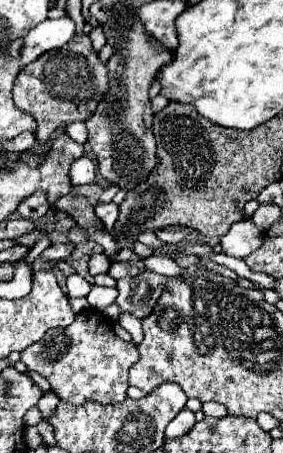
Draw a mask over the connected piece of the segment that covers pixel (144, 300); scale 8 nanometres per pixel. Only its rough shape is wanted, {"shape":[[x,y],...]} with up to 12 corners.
{"shape":[[152,271],[120,279],[116,305],[144,319],[170,279]]}

